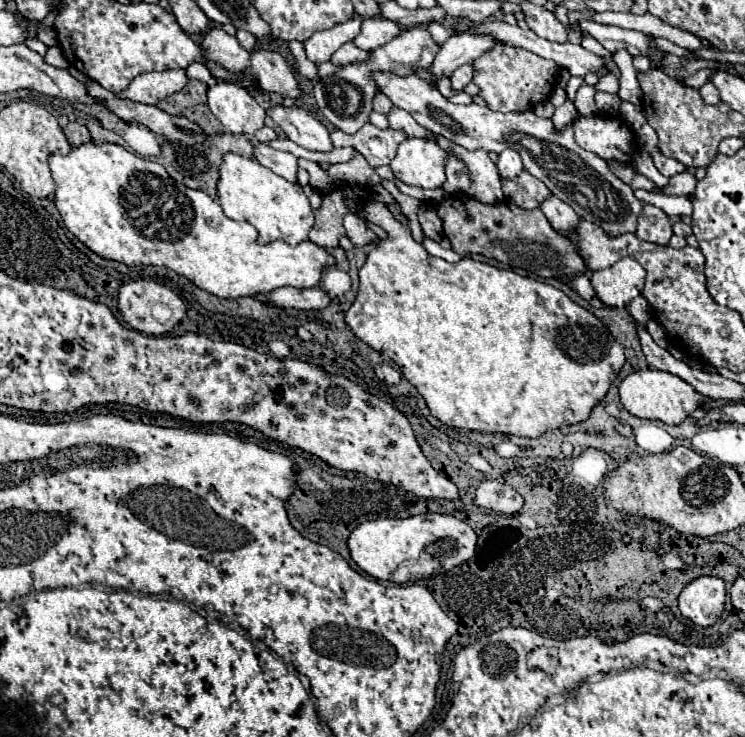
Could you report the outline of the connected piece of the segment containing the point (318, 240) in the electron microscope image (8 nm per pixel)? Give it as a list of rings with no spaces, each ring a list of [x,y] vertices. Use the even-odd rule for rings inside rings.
[[[341,190],[323,194],[323,206],[319,210],[315,210],[315,226],[309,232],[309,240],[323,248],[337,248],[339,238],[345,236],[343,216],[347,212],[349,210],[343,202]]]

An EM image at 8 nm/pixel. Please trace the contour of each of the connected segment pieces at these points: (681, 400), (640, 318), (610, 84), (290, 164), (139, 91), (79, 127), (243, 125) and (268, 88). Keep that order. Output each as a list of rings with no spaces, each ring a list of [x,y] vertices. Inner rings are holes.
[[[637,370],[625,376],[623,382],[619,384],[619,398],[625,410],[629,410],[633,416],[661,420],[671,426],[681,424],[693,410],[701,408],[701,404],[709,400],[705,396],[699,396],[699,392],[695,392],[687,382],[679,380],[677,376],[671,376],[669,372],[659,370]]]
[[[637,296],[631,304],[629,304],[629,312],[631,316],[643,326],[647,326],[647,320],[651,318],[651,312],[649,312],[649,302],[643,298],[643,296]]]
[[[607,74],[607,76],[599,78],[599,82],[595,84],[595,90],[617,94],[617,90],[619,90],[619,78],[615,74]]]
[[[261,142],[255,144],[255,158],[259,164],[263,164],[265,168],[273,170],[275,174],[283,176],[289,182],[297,182],[297,158],[289,152],[281,152],[281,150],[273,150]]]
[[[163,70],[163,72],[145,72],[129,82],[129,86],[117,92],[117,98],[127,98],[141,104],[157,104],[163,98],[179,92],[187,84],[185,70]]]
[[[69,122],[69,124],[63,126],[63,130],[65,130],[65,136],[67,136],[67,140],[69,140],[69,144],[71,144],[73,148],[91,142],[91,134],[89,134],[89,130],[87,130],[83,124]]]
[[[215,84],[209,88],[207,98],[211,112],[229,132],[255,134],[259,128],[263,128],[265,110],[243,86]]]
[[[267,48],[251,54],[251,72],[265,92],[277,92],[283,98],[299,98],[301,86],[285,60]]]

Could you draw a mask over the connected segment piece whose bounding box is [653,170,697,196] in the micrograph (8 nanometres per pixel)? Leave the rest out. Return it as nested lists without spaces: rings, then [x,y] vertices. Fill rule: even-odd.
[[[685,170],[677,176],[671,176],[667,186],[657,188],[653,192],[661,192],[661,194],[669,194],[669,196],[693,196],[695,186],[697,186],[697,178],[689,170]]]

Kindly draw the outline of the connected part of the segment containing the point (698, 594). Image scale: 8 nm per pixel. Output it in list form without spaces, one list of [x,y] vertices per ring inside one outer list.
[[[701,576],[679,594],[679,612],[697,626],[713,626],[725,604],[725,584],[721,578]]]

